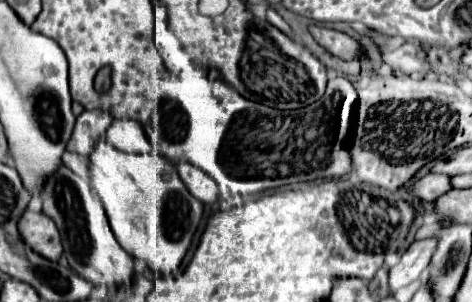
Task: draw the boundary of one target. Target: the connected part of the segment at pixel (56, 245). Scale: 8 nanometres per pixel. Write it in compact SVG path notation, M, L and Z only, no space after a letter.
M26 210L20 218L22 238L24 242L34 248L34 252L42 254L44 258L58 260L62 256L62 240L60 232L54 226L54 220L42 212Z

